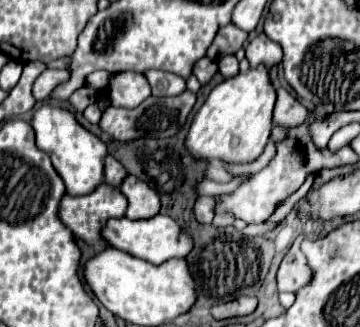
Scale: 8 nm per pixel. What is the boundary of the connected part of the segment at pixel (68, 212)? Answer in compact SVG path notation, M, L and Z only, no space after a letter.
M102 182L92 194L84 194L84 196L80 196L80 198L76 198L76 196L72 196L72 194L64 194L64 198L62 198L60 206L58 206L58 216L60 216L60 220L64 222L64 226L68 226L68 228L72 230L74 236L82 238L84 242L88 242L88 244L92 244L92 246L100 244L102 248L108 248L108 246L104 244L102 236L100 236L102 226L106 224L108 218L122 218L124 212L126 212L126 198L124 198L124 194L122 194L118 188L108 186L106 182Z

